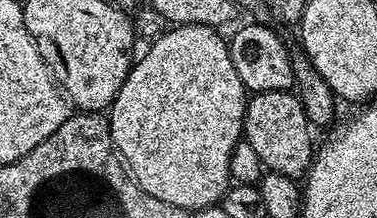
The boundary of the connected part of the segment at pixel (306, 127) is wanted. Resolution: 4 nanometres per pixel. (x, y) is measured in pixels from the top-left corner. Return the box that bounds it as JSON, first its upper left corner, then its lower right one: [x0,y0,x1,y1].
[243,89,314,179]

